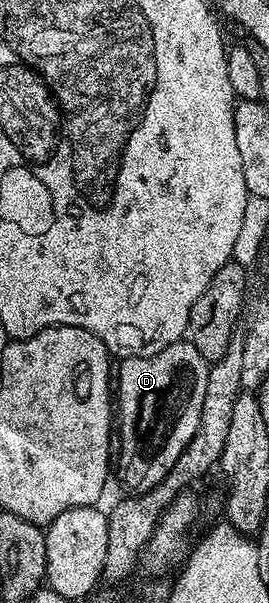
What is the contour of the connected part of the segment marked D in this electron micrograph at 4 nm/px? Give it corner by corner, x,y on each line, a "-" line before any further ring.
188,341
168,343
154,355
131,355
120,362
121,368
115,371
115,403
119,408
119,427
121,423
121,452
115,455
115,479
126,487
126,492
142,495
147,493
147,489
155,489
155,485
171,473
175,461
179,461
179,453
183,453
191,437
195,437
195,429
199,429
199,417
203,413
209,364
199,349

